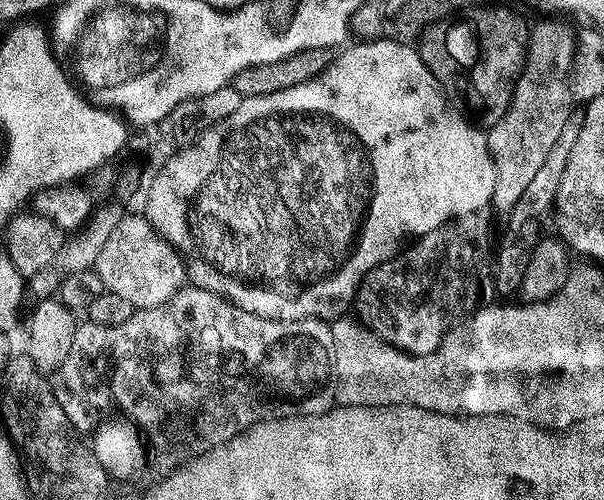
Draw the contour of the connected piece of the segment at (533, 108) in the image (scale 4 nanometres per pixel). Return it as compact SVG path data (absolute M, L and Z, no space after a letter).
M538 22L535 26L531 25L528 30L528 37L526 40L526 62L522 65L522 75L514 84L514 95L510 101L510 107L506 109L505 116L498 121L495 126L489 127L488 130L488 149L490 151L490 158L494 162L494 187L492 188L492 196L490 201L493 209L498 209L503 216L509 215L516 205L516 200L519 200L523 195L524 188L532 182L532 178L536 175L537 169L548 160L548 154L555 148L557 143L564 138L566 134L566 121L570 118L570 106L572 107L572 99L570 96L570 64L574 58L574 43L576 41L575 31L569 30L562 22Z

